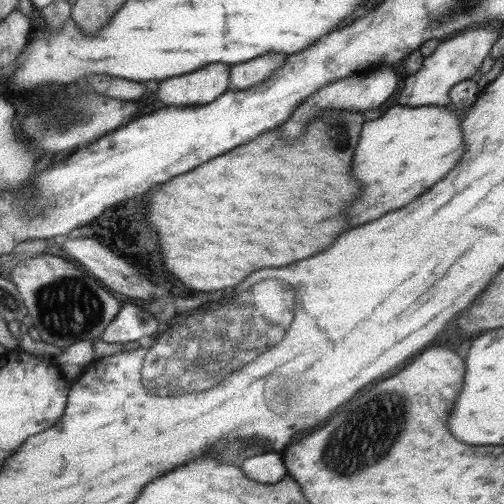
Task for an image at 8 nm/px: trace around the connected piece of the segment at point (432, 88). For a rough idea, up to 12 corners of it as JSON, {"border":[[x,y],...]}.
{"border":[[496,25],[441,40],[415,74],[397,104],[451,107],[448,90],[477,77]]}

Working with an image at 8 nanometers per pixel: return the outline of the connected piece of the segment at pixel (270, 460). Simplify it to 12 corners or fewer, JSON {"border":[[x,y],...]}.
{"border":[[277,454],[246,458],[242,474],[272,485],[286,476]]}

